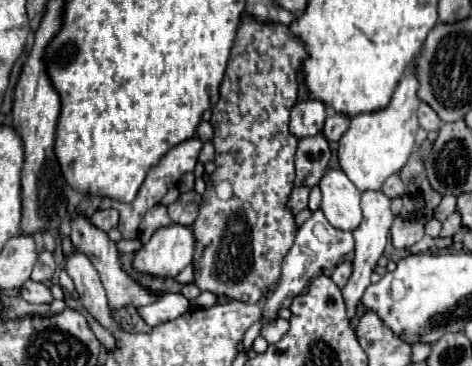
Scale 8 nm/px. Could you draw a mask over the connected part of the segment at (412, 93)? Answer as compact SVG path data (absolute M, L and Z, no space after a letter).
M411 65L403 79L399 81L399 87L389 103L389 107L375 111L375 113L363 113L351 119L349 129L339 141L339 163L347 177L355 183L359 191L377 191L381 189L383 181L399 173L401 167L407 163L413 147L415 147L415 133L419 129L417 123L417 109L421 105L421 99L417 97L419 81L415 75L415 65Z

